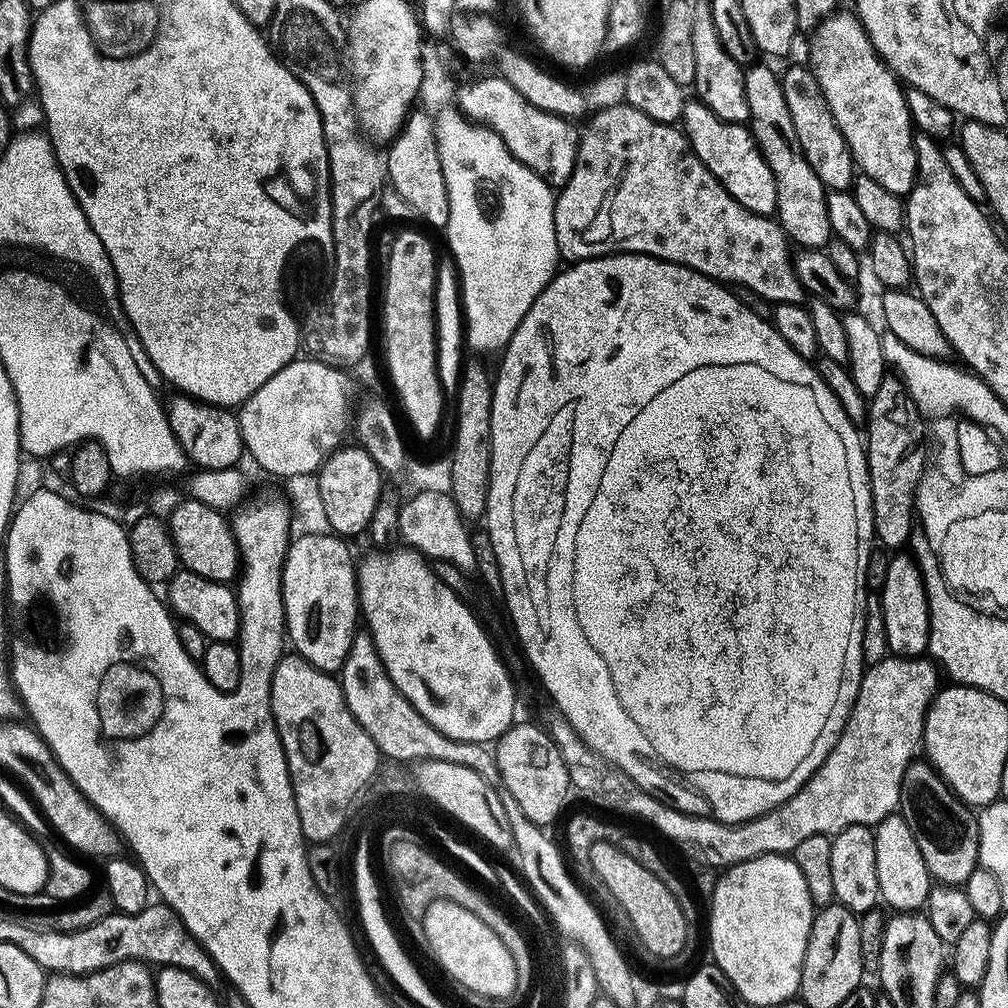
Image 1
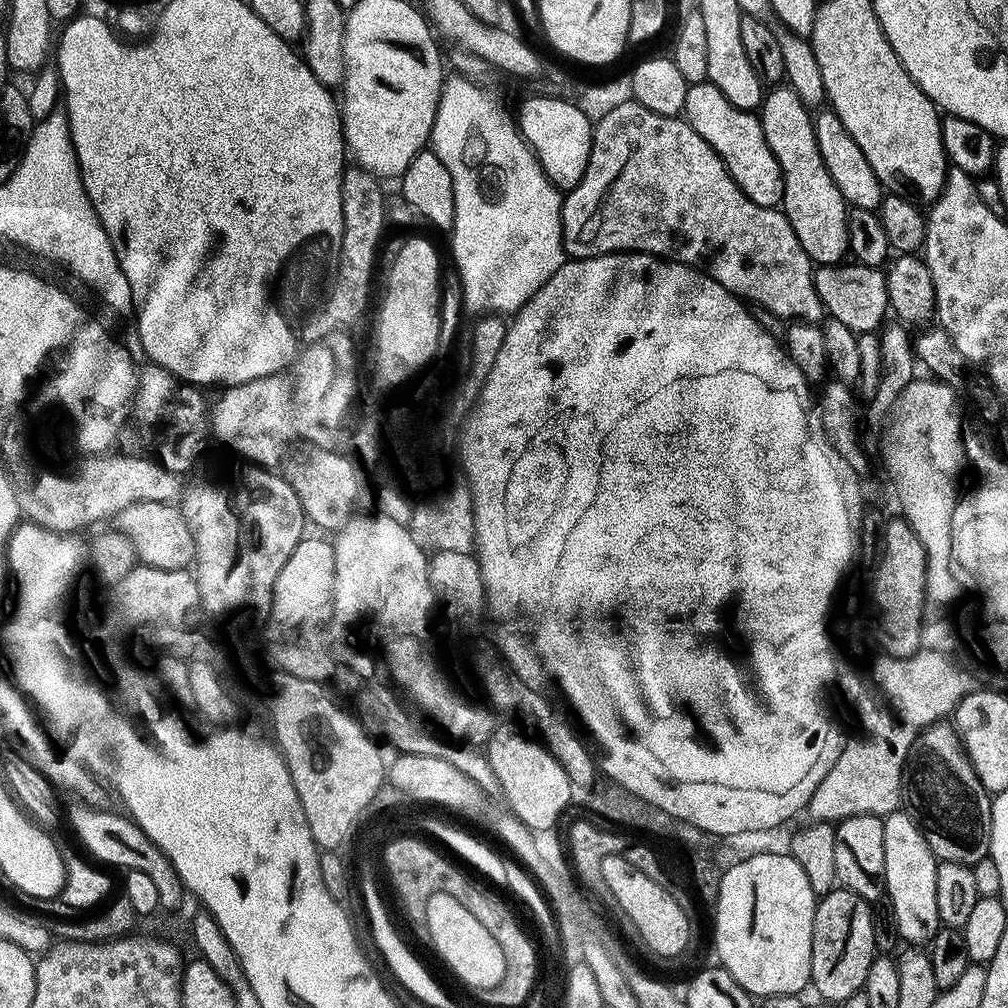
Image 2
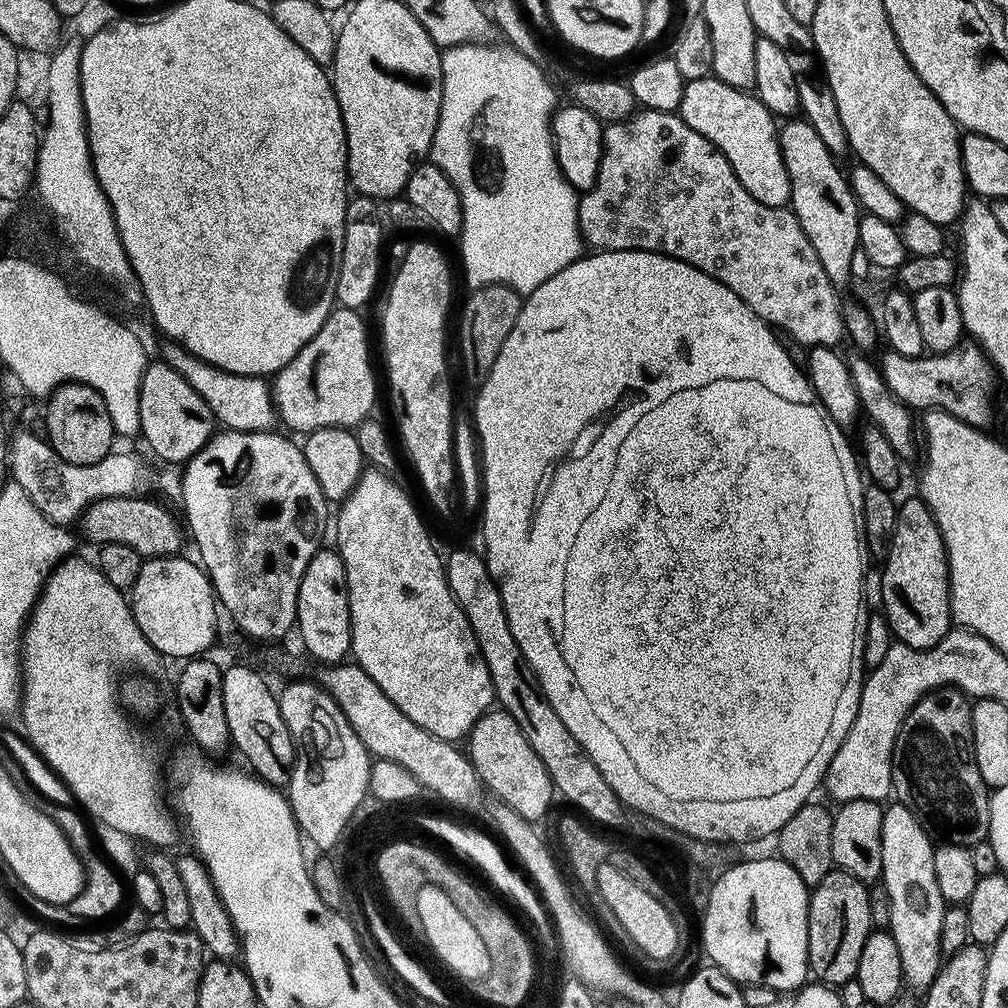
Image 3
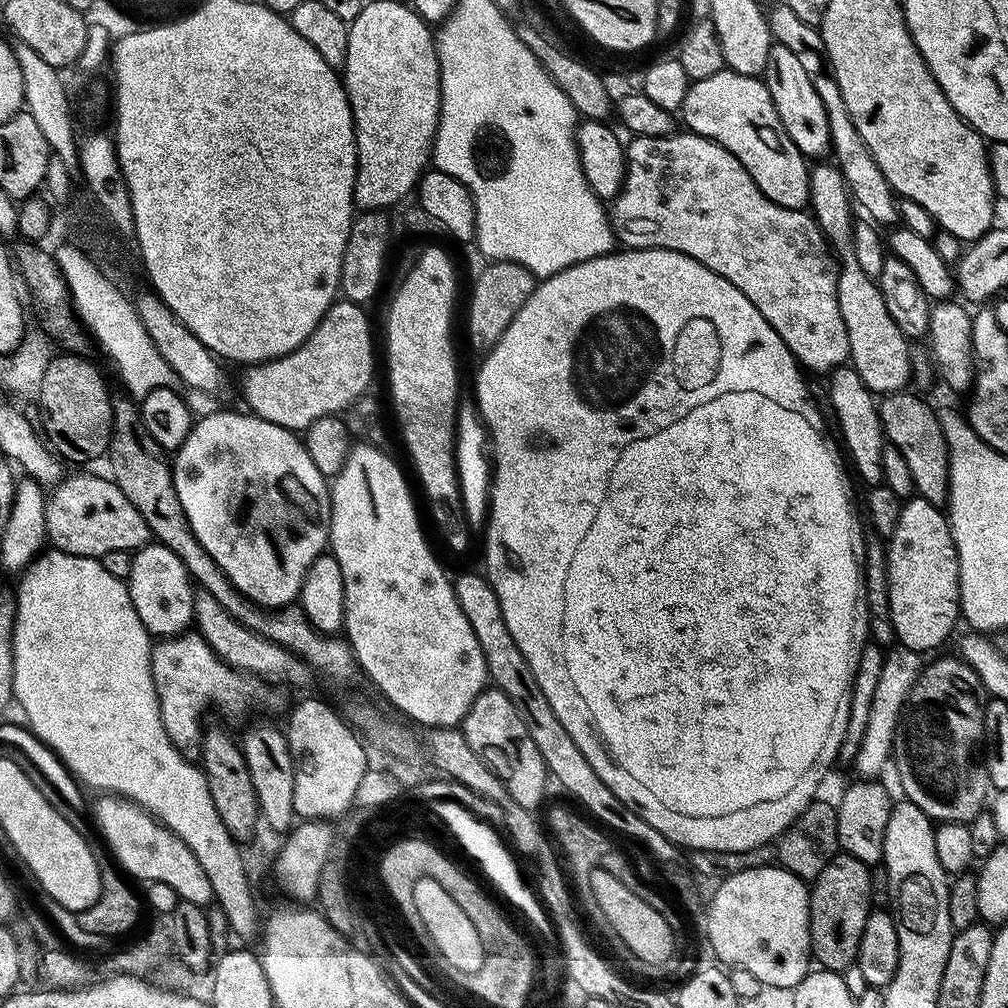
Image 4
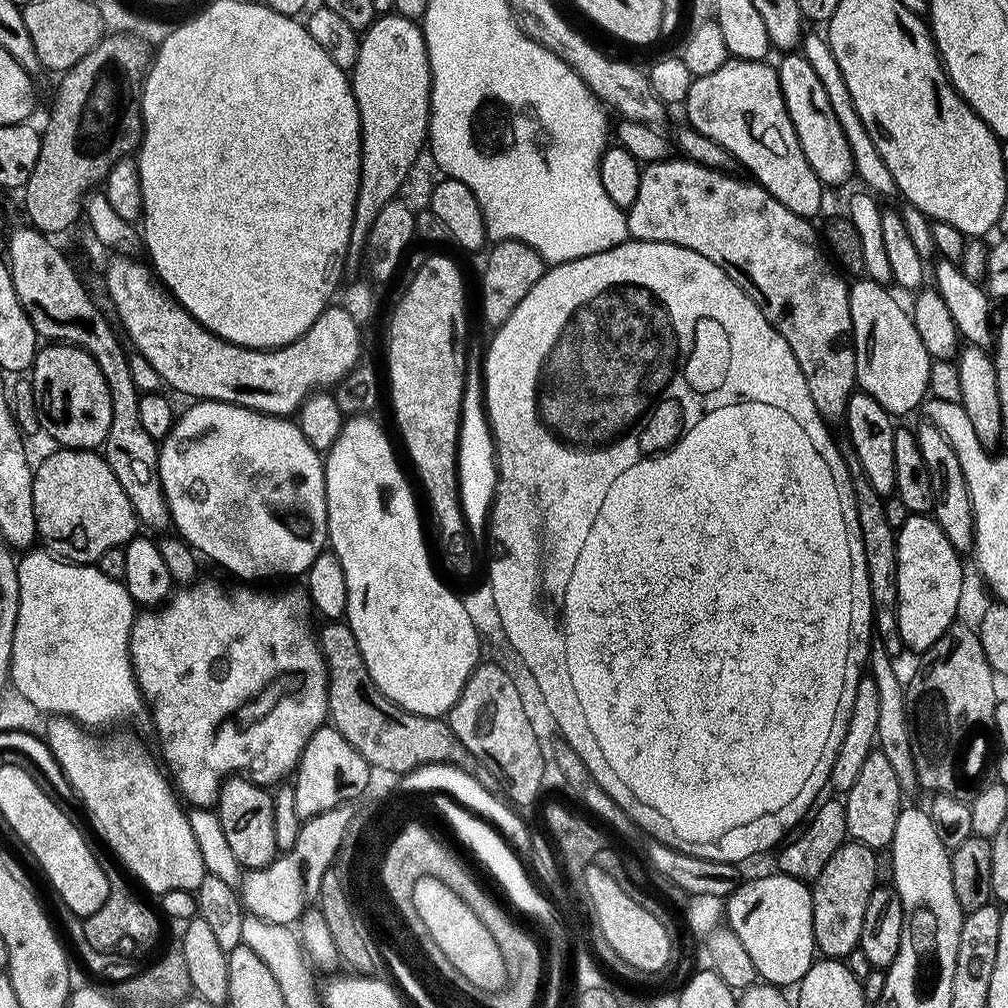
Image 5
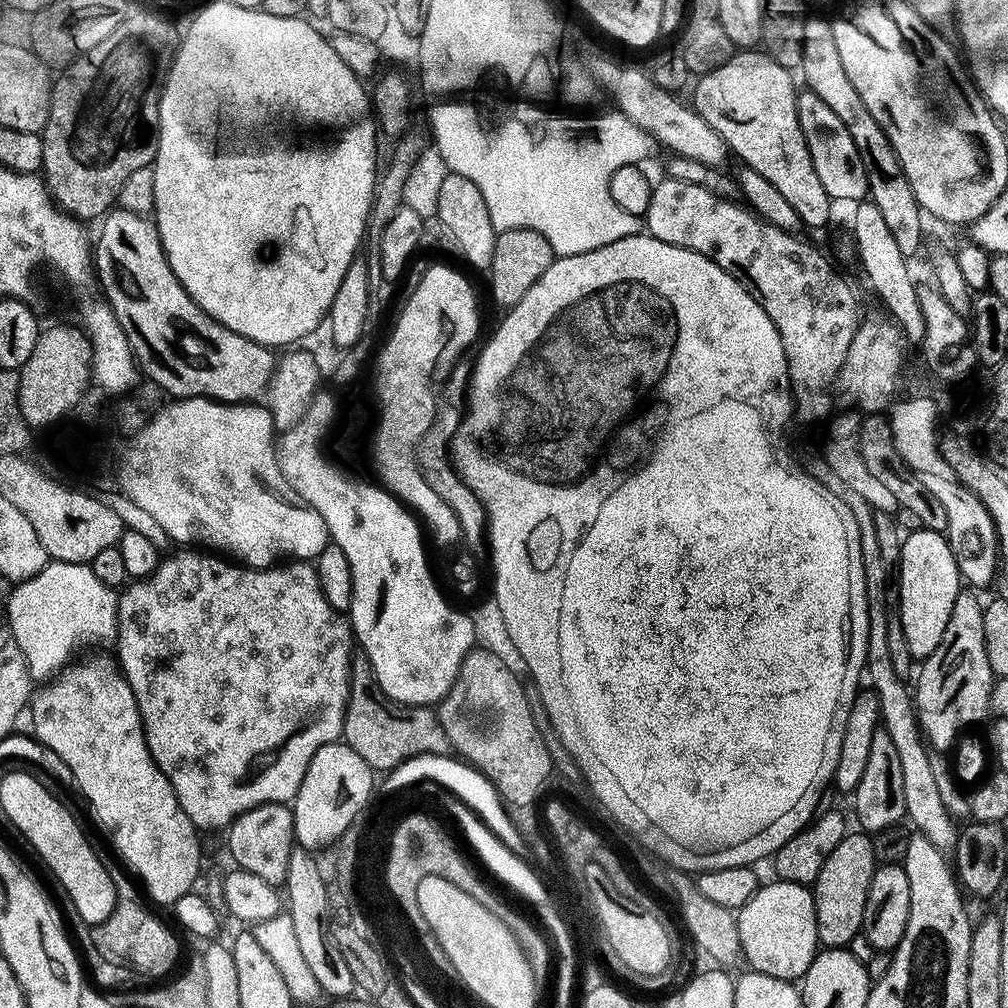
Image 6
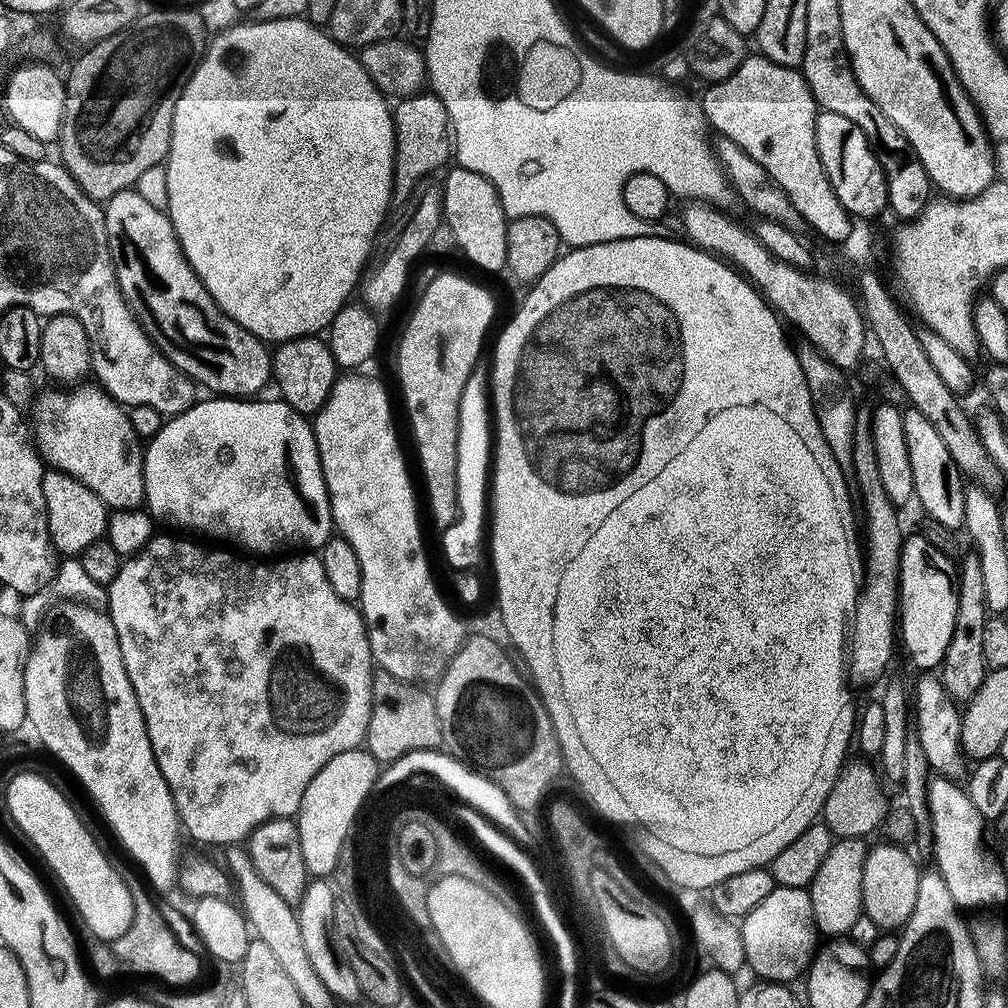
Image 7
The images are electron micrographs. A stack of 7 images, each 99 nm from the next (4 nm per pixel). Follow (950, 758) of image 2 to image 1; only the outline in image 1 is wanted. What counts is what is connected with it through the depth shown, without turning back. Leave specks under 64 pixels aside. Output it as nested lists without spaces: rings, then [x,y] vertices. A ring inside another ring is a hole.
[[[913,762],[909,764],[906,774],[902,774],[898,812],[903,816],[906,826],[910,826],[910,834],[914,834],[914,842],[918,842],[922,862],[926,862],[928,875],[935,883],[962,886],[966,878],[974,874],[980,863],[980,821],[977,813],[952,793],[952,787],[937,774],[931,764]]]

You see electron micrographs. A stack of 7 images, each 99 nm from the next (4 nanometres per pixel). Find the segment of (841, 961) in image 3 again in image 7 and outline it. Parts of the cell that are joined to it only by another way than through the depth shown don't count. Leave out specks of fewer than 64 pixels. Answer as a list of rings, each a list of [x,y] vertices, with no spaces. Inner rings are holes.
[[[840,838],[826,854],[814,882],[806,890],[812,907],[812,922],[821,937],[844,938],[864,911],[862,902],[862,870],[866,870],[869,845],[863,839]]]

